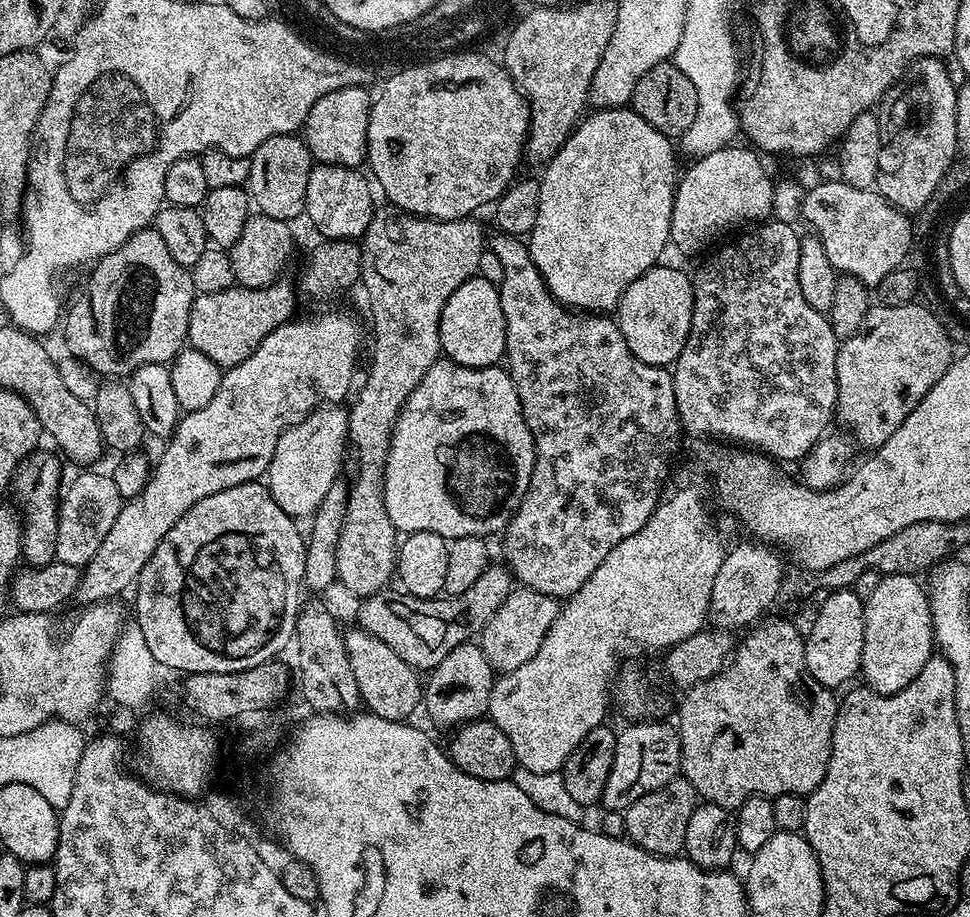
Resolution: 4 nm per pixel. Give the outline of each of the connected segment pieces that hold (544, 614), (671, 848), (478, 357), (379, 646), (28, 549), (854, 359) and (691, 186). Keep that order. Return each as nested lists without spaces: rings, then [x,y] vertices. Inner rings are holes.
[[[520,586],[511,592],[506,602],[494,610],[494,616],[486,622],[478,637],[479,646],[493,670],[500,674],[513,672],[522,666],[522,662],[530,662],[530,658],[538,654],[538,646],[542,646],[542,638],[546,638],[546,630],[550,630],[560,609],[557,597],[536,592],[533,588]]]
[[[677,778],[666,782],[666,786],[638,798],[638,802],[624,809],[624,836],[655,856],[679,856],[684,850],[690,814],[694,814],[697,803],[698,797],[690,781]]]
[[[472,276],[446,302],[440,319],[440,350],[447,359],[454,361],[458,366],[467,368],[494,368],[505,359],[506,346],[506,318],[502,314],[499,287],[481,276]]]
[[[353,626],[343,633],[344,645],[350,658],[350,670],[354,670],[354,682],[358,682],[358,690],[363,707],[378,718],[407,721],[415,708],[422,704],[422,680],[417,669],[411,668],[382,638],[374,638],[366,629]]]
[[[33,455],[25,459],[16,470],[16,475],[10,484],[11,495],[16,495],[15,507],[22,517],[22,535],[20,537],[20,553],[25,565],[41,568],[56,559],[56,539],[58,538],[59,499],[62,495],[62,480],[60,484],[60,464],[52,456]]]
[[[913,302],[906,306],[886,306],[877,303],[869,308],[866,322],[852,337],[840,344],[836,359],[836,381],[838,382],[838,398],[836,399],[837,421],[841,420],[857,445],[875,450],[894,434],[906,422],[910,410],[930,394],[930,386],[946,374],[954,359],[954,345],[944,329],[944,321],[932,313],[931,307]]]
[[[727,146],[712,154],[693,161],[690,170],[681,175],[677,183],[675,202],[672,203],[671,234],[669,239],[684,252],[698,252],[710,244],[715,245],[718,238],[744,224],[754,224],[767,219],[772,212],[774,182],[770,180],[759,158],[749,147]]]

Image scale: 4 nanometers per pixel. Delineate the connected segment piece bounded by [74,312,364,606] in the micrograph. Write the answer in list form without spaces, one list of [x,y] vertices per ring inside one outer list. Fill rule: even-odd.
[[[328,312],[325,316],[312,316],[309,320],[300,320],[301,318],[293,318],[288,323],[278,326],[278,330],[274,330],[270,334],[266,334],[266,338],[262,338],[262,342],[254,350],[254,354],[250,354],[250,358],[246,358],[246,362],[238,362],[238,366],[227,369],[220,377],[220,385],[218,390],[214,390],[214,398],[210,398],[210,402],[206,402],[206,406],[202,406],[202,410],[194,410],[193,412],[184,412],[180,421],[176,424],[176,429],[172,431],[171,436],[167,437],[164,453],[160,456],[160,461],[153,463],[150,468],[150,475],[146,486],[140,491],[133,500],[124,500],[120,505],[120,513],[118,518],[114,518],[114,526],[110,526],[106,539],[102,541],[102,546],[98,546],[98,554],[94,554],[94,558],[90,558],[90,562],[85,564],[80,574],[80,585],[74,597],[75,603],[80,606],[90,604],[98,604],[101,602],[111,601],[112,596],[116,596],[119,592],[124,592],[135,585],[136,580],[142,574],[142,566],[146,566],[146,562],[150,560],[150,554],[154,554],[154,550],[158,548],[158,542],[162,542],[162,538],[166,536],[166,530],[170,530],[170,526],[174,526],[174,522],[178,520],[194,504],[202,498],[206,498],[210,494],[216,494],[218,490],[226,490],[230,486],[238,486],[239,484],[250,484],[259,481],[261,477],[268,471],[268,464],[272,461],[274,454],[274,446],[278,446],[278,438],[290,426],[297,424],[299,420],[305,420],[315,408],[325,404],[340,404],[343,396],[352,388],[352,375],[356,372],[356,359],[360,356],[360,343],[364,340],[364,332],[360,329],[360,324],[348,312]]]

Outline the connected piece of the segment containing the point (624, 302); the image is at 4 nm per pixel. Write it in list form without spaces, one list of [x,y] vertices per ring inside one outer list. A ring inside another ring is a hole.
[[[657,266],[646,270],[626,286],[614,319],[634,358],[642,358],[642,362],[650,366],[663,368],[675,365],[678,354],[682,354],[682,346],[686,346],[690,334],[693,310],[692,276],[680,268]]]

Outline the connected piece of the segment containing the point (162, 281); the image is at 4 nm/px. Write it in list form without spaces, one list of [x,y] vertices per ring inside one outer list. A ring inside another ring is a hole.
[[[149,226],[136,232],[128,240],[122,242],[120,246],[110,254],[96,261],[91,269],[92,277],[88,280],[88,300],[76,300],[72,305],[67,305],[66,315],[62,320],[64,328],[64,344],[80,360],[85,360],[96,372],[101,372],[104,378],[127,378],[132,375],[138,366],[146,364],[168,364],[176,359],[181,348],[185,347],[188,339],[188,323],[190,322],[190,310],[192,302],[198,293],[196,287],[192,285],[192,274],[189,269],[183,268],[178,262],[174,262],[174,257],[170,255],[170,250],[166,250],[166,242],[162,242],[162,234],[156,232],[155,227]]]

